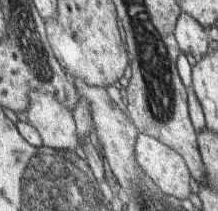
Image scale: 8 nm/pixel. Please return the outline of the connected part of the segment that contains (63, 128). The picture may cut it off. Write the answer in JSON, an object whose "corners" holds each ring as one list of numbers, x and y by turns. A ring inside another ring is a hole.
{"corners":[[35,89,31,91,31,105,27,107,27,117,29,124,39,133,42,138,43,147,52,148,56,151,77,152,80,144,77,139,77,131,72,111,65,105,61,105,53,95,49,93,37,93]]}

